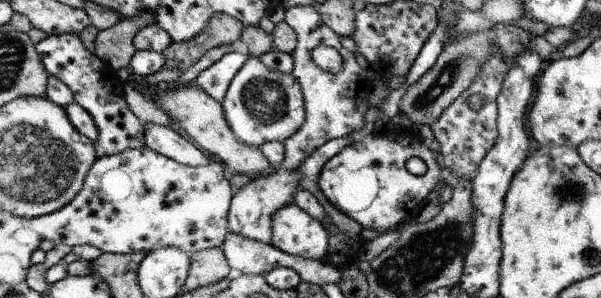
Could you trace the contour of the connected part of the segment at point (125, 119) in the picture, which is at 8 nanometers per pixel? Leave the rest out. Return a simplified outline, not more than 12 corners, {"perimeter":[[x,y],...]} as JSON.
{"perimeter":[[76,33],[35,45],[94,119],[96,157],[145,146],[116,70]]}

